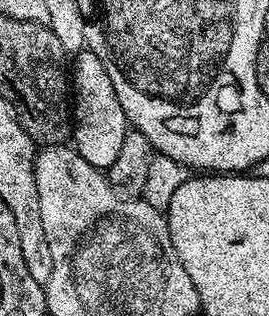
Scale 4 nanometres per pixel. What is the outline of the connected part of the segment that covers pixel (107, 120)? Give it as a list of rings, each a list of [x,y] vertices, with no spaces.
[[[83,50],[75,52],[73,62],[70,67],[70,103],[74,108],[74,118],[72,121],[72,138],[76,152],[90,165],[101,169],[107,169],[112,163],[114,148],[124,132],[129,130],[130,124],[122,105],[118,105],[118,93],[114,93],[114,85],[110,85],[110,76],[106,73],[106,68],[102,66],[102,61],[93,51]]]

